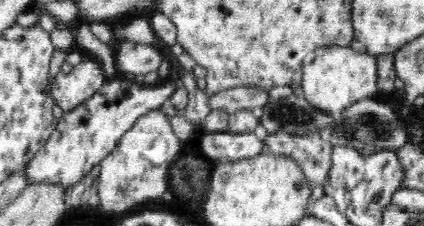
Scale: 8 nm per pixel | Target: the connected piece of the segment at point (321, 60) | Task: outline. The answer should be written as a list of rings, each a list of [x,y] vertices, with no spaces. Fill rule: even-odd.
[[[332,46],[316,49],[303,62],[301,79],[304,99],[316,109],[337,115],[362,98],[373,97],[378,91],[377,56],[362,54],[350,46]]]

